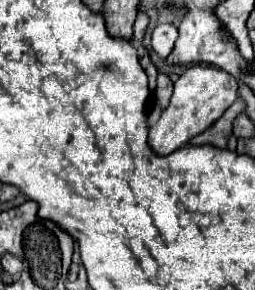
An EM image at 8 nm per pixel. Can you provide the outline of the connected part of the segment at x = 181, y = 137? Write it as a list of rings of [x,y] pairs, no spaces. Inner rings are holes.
[[[205,64],[189,66],[175,82],[175,90],[169,106],[163,110],[159,122],[149,130],[151,148],[157,154],[167,156],[173,150],[189,144],[193,136],[205,132],[213,122],[217,122],[217,118],[223,116],[223,112],[235,102],[237,88],[239,88],[237,80],[227,72],[223,72],[221,68],[205,66]]]

